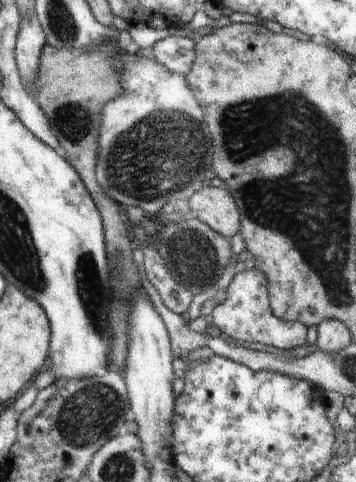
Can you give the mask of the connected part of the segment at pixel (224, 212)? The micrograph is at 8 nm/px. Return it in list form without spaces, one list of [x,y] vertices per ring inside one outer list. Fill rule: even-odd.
[[[201,187],[189,196],[190,216],[199,218],[218,234],[231,239],[241,229],[241,216],[227,188]]]

